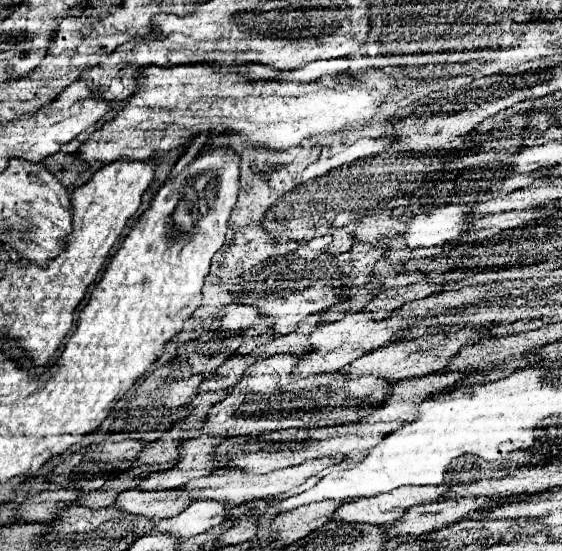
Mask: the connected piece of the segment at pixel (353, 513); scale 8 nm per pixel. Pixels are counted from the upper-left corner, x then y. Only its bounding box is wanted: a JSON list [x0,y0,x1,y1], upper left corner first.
[334,485,446,525]

